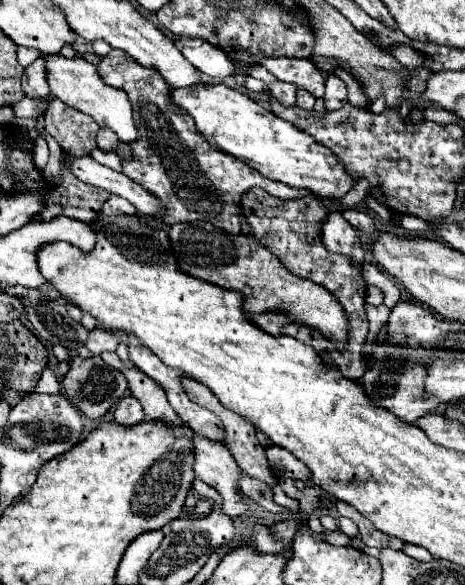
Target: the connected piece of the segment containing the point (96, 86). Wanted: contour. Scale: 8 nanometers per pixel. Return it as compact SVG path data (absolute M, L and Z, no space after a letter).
M52 54L46 56L46 70L48 70L48 84L50 90L56 98L60 98L64 104L68 104L70 108L76 108L80 112L86 112L88 116L92 116L102 128L112 130L122 142L132 142L138 136L138 128L134 124L132 118L132 104L126 96L124 90L112 88L108 84L104 84L104 80L100 80L100 74L96 70L94 64L86 62L84 58L76 56L76 58L64 58L60 54Z

